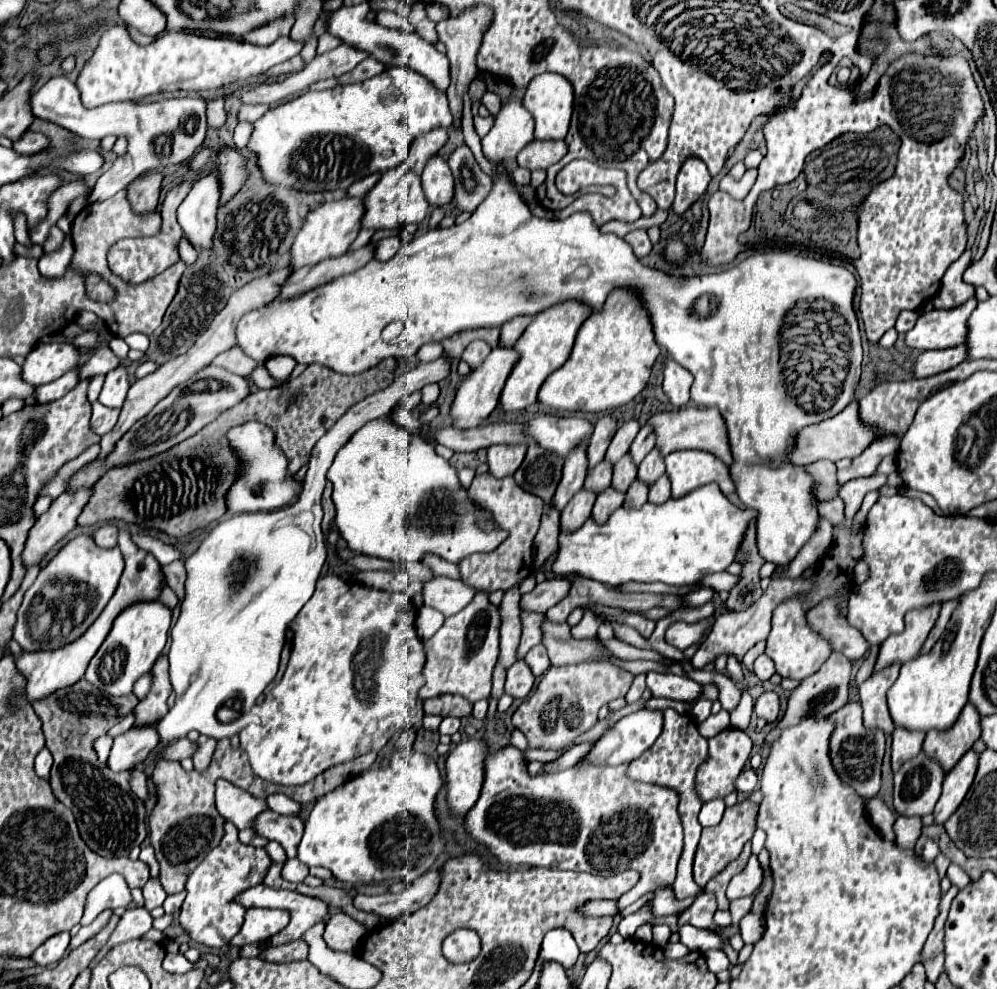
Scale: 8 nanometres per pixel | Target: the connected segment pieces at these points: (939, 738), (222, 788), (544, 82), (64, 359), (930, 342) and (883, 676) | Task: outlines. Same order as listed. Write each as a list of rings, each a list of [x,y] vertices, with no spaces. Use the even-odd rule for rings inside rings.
[[[967,702],[965,710],[949,730],[929,730],[923,742],[923,752],[935,758],[947,772],[957,764],[957,760],[979,740],[981,736],[981,714],[975,706]]]
[[[227,780],[215,782],[215,806],[225,820],[233,822],[239,830],[253,828],[253,818],[267,810],[267,802],[261,798],[253,798],[245,790],[233,786]]]
[[[545,72],[529,82],[523,106],[535,118],[537,140],[563,140],[573,112],[573,86],[565,76]]]
[[[37,344],[25,356],[25,362],[21,366],[21,378],[31,386],[43,386],[75,368],[79,364],[77,360],[79,350],[71,344]]]
[[[971,298],[951,310],[931,310],[921,314],[915,328],[907,332],[907,346],[919,350],[945,350],[965,344],[967,320],[977,304],[977,298]]]
[[[893,664],[881,672],[871,674],[861,686],[859,686],[859,698],[863,706],[863,720],[869,728],[879,728],[885,734],[893,732],[893,720],[889,718],[887,710],[887,690],[897,680],[901,664]]]

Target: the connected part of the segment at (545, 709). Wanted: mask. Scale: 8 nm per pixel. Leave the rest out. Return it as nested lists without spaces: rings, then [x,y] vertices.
[[[601,660],[557,668],[551,666],[543,674],[537,690],[527,696],[527,700],[523,700],[523,704],[515,710],[513,726],[525,734],[529,746],[533,748],[563,750],[579,734],[597,724],[597,714],[601,706],[626,695],[633,679],[634,675],[627,670]]]

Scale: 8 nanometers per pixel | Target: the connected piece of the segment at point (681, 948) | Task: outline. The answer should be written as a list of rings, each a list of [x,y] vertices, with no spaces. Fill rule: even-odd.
[[[681,942],[667,943],[662,950],[665,957],[670,959],[679,959],[690,952],[689,949]]]

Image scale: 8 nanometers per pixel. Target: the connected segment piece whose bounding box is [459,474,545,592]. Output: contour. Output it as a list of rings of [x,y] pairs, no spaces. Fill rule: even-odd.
[[[491,474],[475,476],[469,486],[469,496],[473,502],[477,502],[481,508],[489,510],[495,516],[495,526],[501,526],[503,530],[507,530],[509,538],[491,554],[473,554],[473,556],[465,558],[463,562],[459,562],[461,580],[483,592],[509,590],[517,582],[525,580],[525,576],[529,576],[529,570],[533,566],[531,546],[533,546],[533,538],[539,530],[539,520],[541,520],[545,502],[539,496],[533,496],[533,494],[521,490],[515,484],[513,476],[493,478]]]

